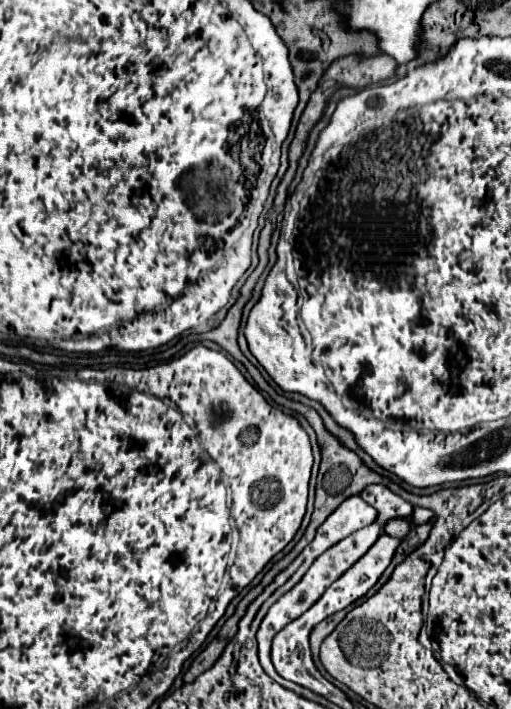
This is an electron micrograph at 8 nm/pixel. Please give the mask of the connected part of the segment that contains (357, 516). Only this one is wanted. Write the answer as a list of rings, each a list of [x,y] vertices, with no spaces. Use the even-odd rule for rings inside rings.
[[[351,496],[347,498],[317,530],[315,536],[315,558],[335,546],[335,542],[341,542],[355,530],[369,526],[375,522],[377,512],[373,506],[369,506],[361,496]]]

